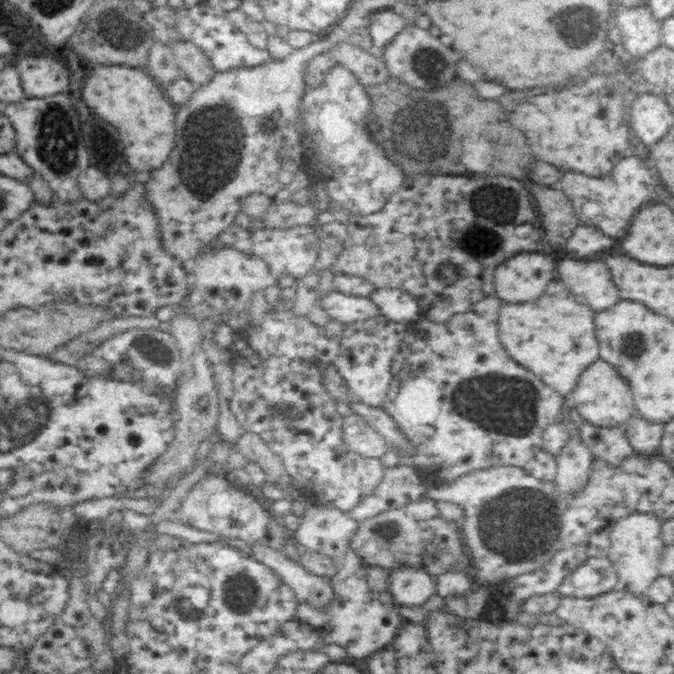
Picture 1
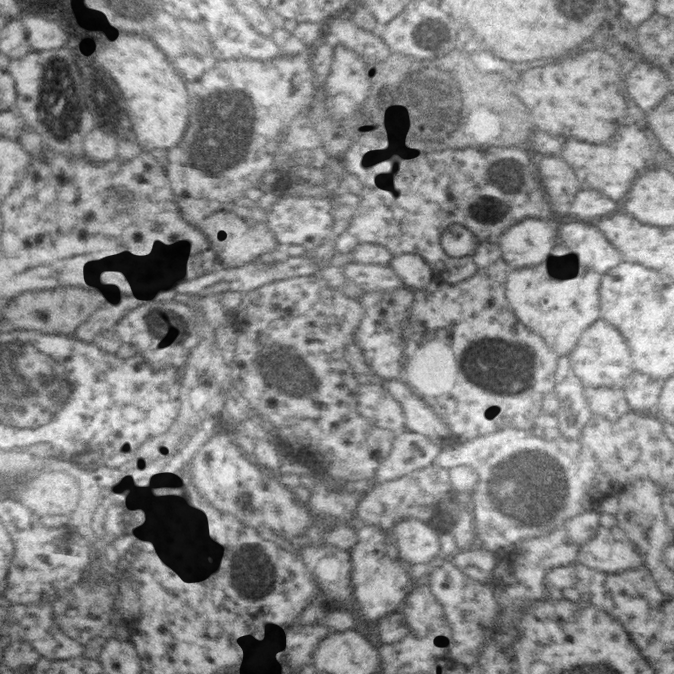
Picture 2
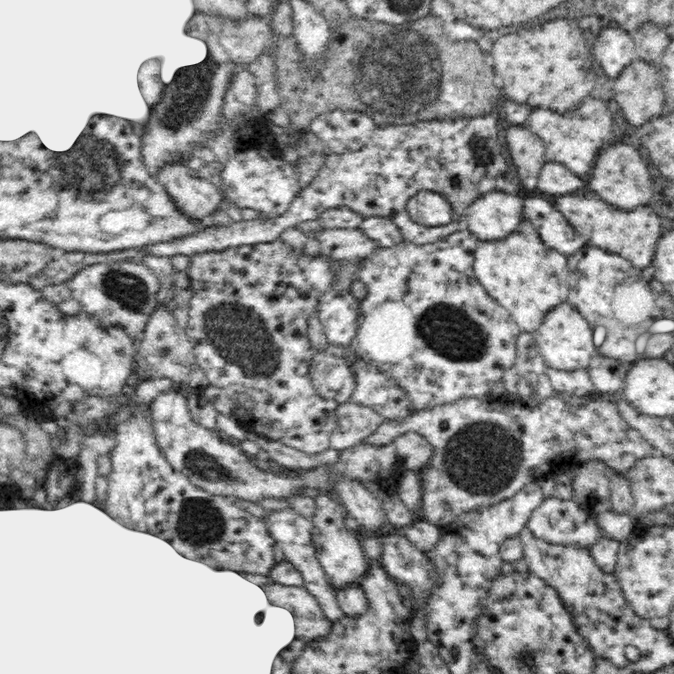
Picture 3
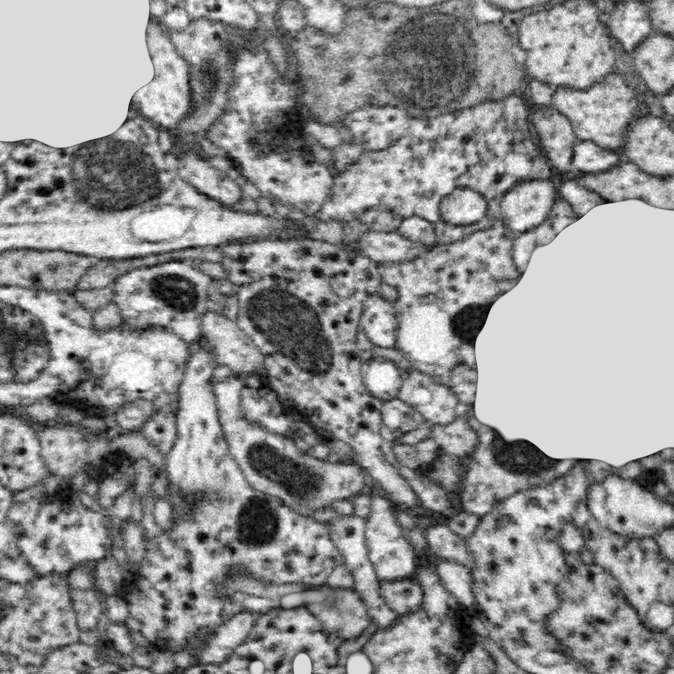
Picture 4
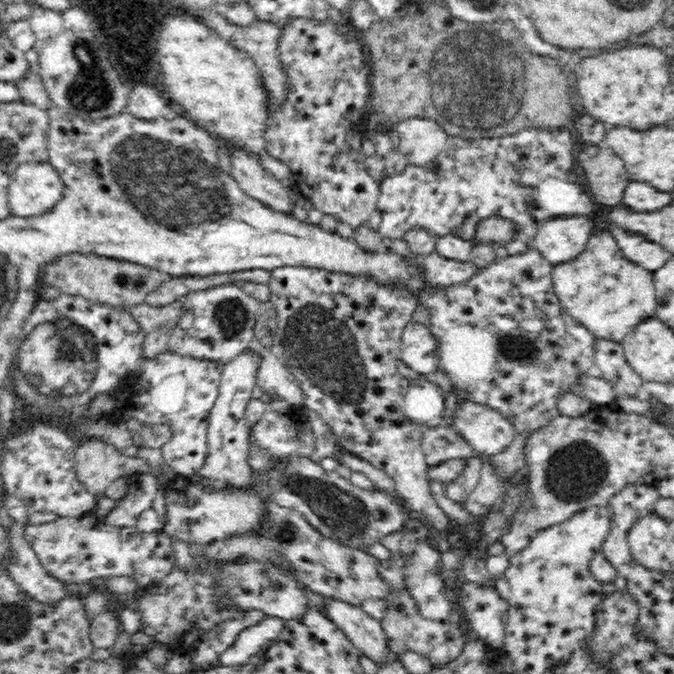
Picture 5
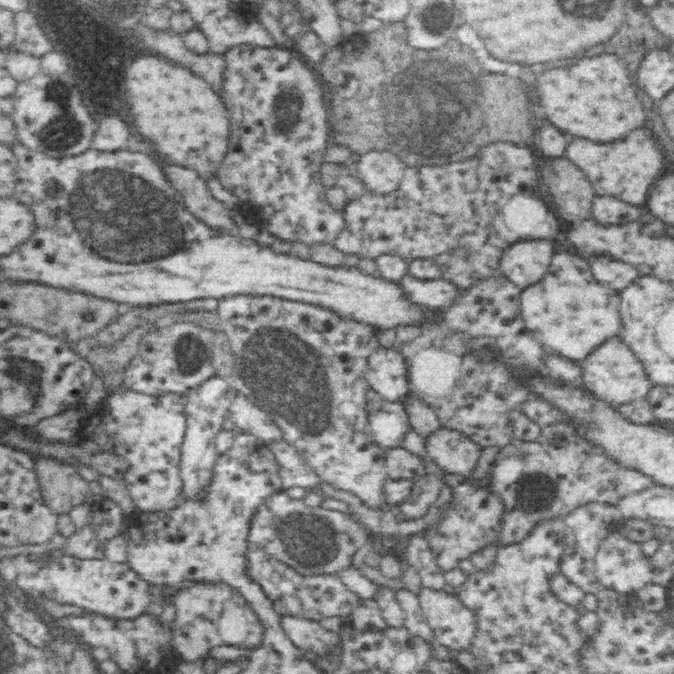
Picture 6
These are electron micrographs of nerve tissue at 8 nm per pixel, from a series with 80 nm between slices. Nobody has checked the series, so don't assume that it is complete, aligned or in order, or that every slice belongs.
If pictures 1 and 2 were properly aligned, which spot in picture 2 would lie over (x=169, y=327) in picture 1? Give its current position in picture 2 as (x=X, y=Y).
(x=177, y=296)

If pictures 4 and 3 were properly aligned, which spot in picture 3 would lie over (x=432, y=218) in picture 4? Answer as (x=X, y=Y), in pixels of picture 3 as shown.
(x=400, y=219)

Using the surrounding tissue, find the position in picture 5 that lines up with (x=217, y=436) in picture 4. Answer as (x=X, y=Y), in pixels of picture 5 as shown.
(x=238, y=453)

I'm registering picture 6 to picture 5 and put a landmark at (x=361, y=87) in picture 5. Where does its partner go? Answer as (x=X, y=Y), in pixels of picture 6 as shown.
(x=314, y=119)

